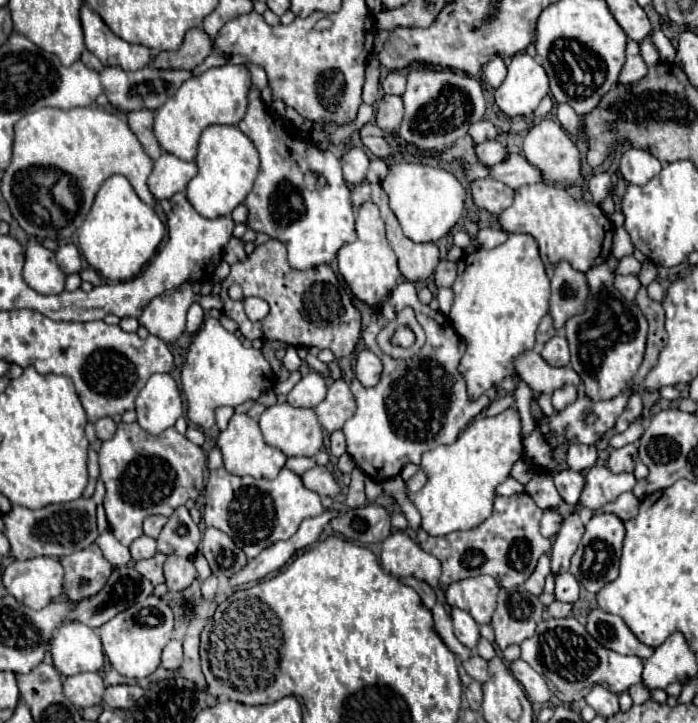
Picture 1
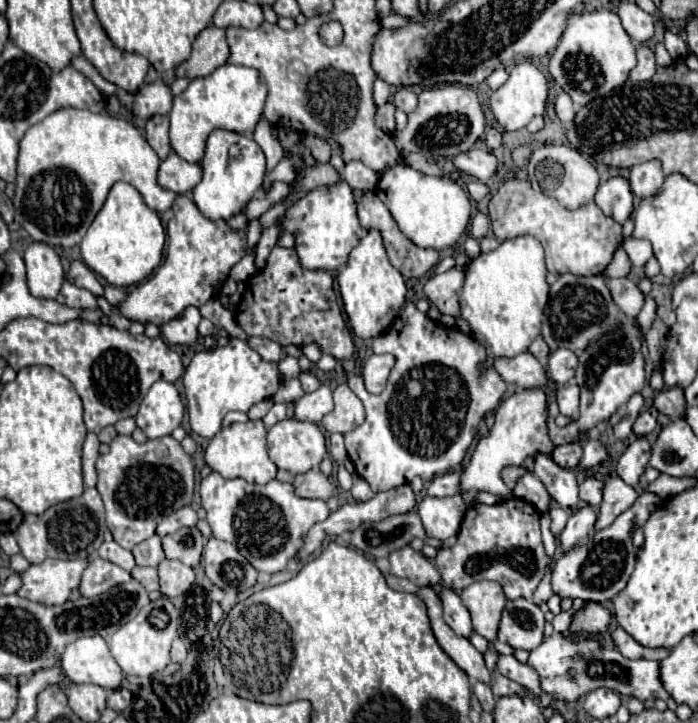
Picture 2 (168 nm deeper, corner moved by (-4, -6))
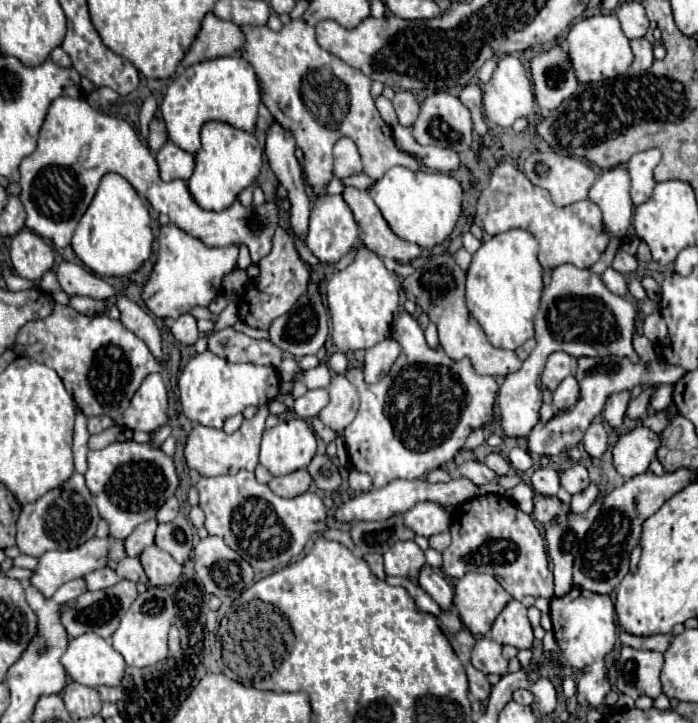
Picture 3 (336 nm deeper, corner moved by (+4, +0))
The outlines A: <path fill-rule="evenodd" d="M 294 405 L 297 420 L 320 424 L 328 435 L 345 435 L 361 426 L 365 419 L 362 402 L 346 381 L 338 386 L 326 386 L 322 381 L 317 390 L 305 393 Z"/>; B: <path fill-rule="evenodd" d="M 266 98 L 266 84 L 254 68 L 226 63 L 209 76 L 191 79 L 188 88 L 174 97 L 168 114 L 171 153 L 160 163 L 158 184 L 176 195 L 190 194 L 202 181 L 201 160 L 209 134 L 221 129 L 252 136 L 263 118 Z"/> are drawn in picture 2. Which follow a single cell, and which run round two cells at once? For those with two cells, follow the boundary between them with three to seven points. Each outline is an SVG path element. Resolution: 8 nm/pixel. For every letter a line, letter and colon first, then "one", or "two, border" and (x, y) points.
A: two, border (333, 386), (333, 408), (321, 419), (320, 423)
B: two, border (171, 151), (175, 151), (187, 161), (200, 163)

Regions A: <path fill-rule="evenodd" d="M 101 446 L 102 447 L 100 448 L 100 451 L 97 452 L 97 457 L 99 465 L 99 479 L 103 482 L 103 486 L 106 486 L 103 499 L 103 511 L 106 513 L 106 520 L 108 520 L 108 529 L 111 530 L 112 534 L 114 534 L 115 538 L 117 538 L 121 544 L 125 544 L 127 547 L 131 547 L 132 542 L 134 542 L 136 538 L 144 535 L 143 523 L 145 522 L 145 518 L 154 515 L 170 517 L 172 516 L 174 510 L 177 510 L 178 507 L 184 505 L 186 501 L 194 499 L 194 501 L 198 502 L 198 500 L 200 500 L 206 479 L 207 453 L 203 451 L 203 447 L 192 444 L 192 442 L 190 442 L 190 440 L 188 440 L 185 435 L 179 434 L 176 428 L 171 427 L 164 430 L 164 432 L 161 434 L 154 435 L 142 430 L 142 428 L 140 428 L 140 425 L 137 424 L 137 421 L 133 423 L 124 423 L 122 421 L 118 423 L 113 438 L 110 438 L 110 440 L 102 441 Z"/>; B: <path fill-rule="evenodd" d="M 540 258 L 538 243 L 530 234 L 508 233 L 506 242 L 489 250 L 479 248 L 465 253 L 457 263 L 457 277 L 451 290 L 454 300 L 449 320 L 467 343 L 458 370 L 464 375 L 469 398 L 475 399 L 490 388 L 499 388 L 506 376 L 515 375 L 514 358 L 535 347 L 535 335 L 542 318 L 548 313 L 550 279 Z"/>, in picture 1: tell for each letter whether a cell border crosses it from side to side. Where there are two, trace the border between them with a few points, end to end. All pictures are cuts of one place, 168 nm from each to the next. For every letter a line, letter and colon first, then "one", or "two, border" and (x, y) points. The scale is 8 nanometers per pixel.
A: one
B: one

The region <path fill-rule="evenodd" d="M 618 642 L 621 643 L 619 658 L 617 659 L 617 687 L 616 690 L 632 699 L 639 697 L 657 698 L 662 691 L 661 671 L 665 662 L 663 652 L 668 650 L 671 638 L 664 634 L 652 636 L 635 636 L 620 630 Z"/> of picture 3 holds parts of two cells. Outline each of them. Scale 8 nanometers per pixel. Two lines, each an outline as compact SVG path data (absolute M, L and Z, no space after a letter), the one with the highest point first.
M620 630L618 642L621 645L630 646L638 650L655 652L666 652L671 644L671 638L664 634L653 634L652 636L635 636L626 631Z
M621 645L617 659L616 690L632 699L657 698L662 691L661 671L665 662L663 653L638 650Z

